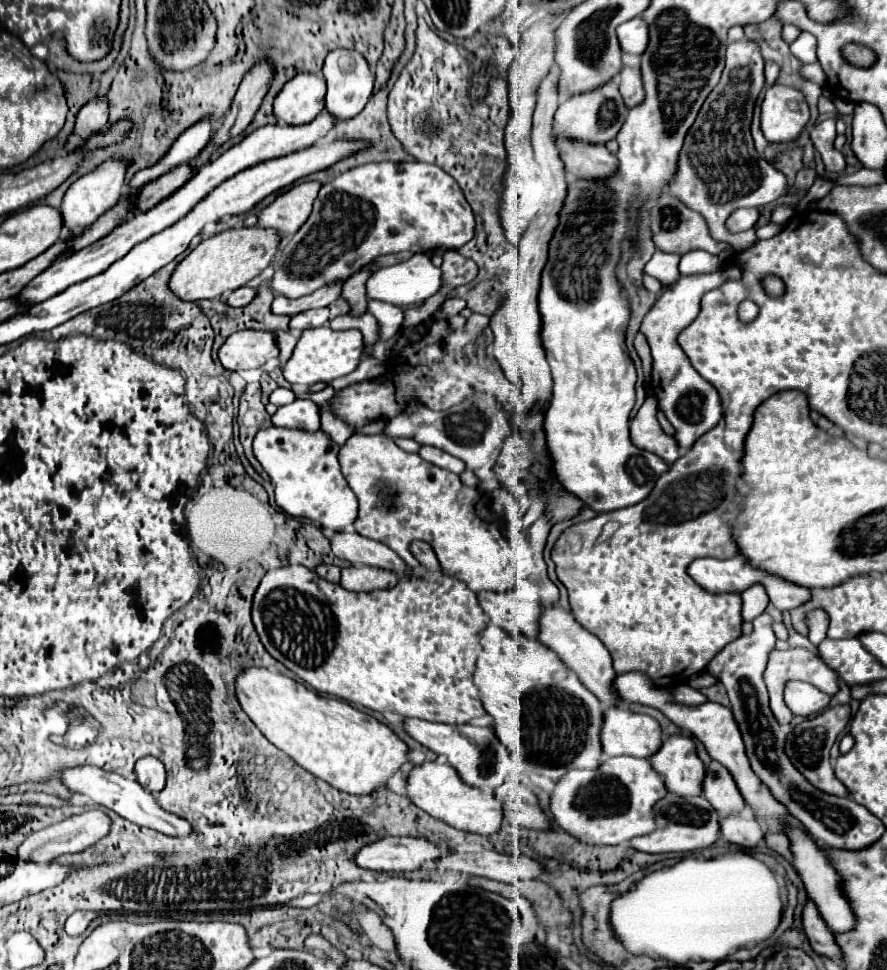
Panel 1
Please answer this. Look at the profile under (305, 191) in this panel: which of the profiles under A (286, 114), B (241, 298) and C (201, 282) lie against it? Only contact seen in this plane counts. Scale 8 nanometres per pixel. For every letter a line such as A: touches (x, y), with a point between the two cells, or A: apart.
A: apart
B: apart
C: touches (272, 228)

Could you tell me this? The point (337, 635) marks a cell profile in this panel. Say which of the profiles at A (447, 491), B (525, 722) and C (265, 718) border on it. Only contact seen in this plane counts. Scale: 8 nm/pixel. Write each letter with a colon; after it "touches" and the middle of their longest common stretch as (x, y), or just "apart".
A: touches (437, 563)
B: touches (479, 641)
C: touches (331, 695)

